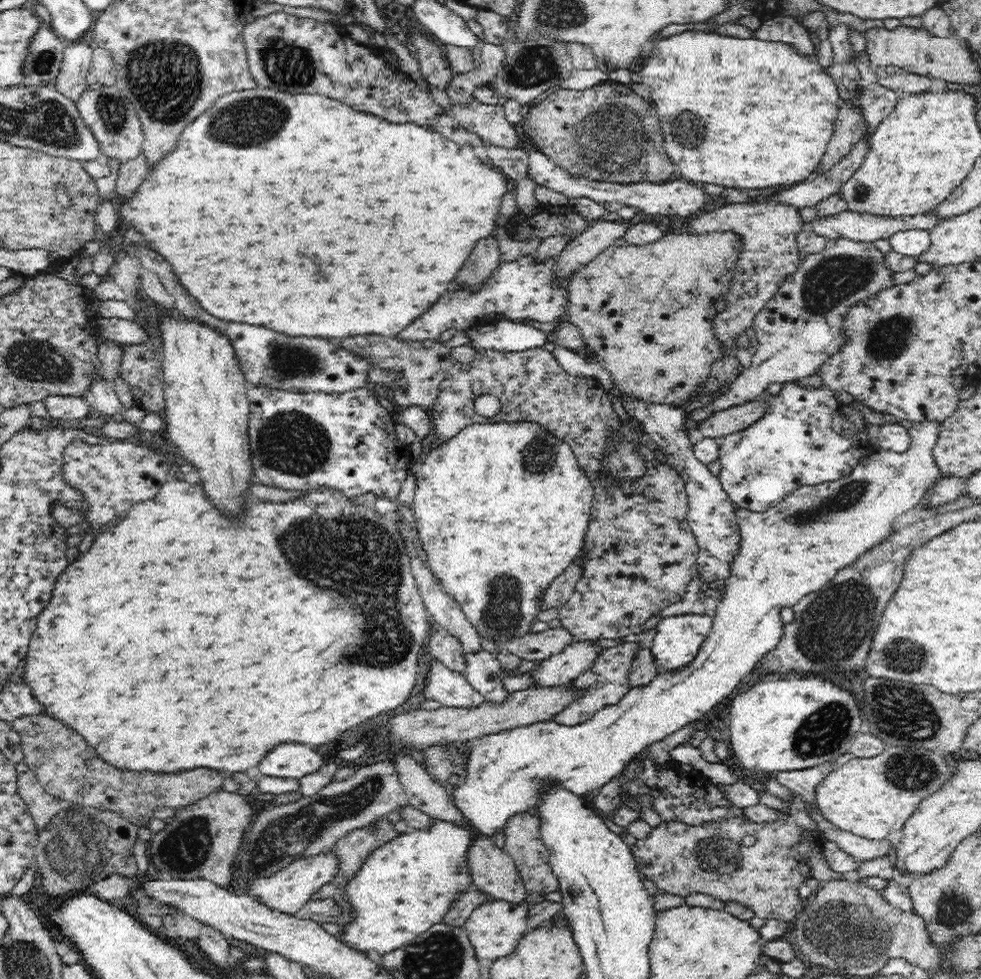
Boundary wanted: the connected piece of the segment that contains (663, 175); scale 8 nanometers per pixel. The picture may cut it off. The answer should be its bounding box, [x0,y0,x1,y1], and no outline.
[520,80,674,184]

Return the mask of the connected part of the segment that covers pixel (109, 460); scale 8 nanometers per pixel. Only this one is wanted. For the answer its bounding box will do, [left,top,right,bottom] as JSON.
[64,438,173,530]

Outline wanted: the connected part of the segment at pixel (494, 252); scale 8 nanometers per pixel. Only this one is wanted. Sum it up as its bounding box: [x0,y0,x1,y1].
[458,234,500,287]

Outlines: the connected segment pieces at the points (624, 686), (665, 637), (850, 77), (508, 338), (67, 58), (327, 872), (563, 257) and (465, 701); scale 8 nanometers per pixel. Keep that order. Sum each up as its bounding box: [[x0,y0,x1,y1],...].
[[553,642,636,726],[650,612,711,670],[826,58,901,132],[470,320,549,352],[54,43,92,102],[249,849,340,914],[558,221,627,276],[420,657,485,708]]

